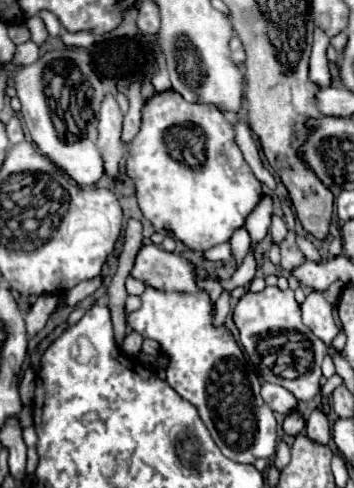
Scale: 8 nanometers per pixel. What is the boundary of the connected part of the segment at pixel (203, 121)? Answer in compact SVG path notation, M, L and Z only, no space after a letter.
M175 90L159 92L145 102L141 130L127 146L125 170L135 184L135 194L143 216L151 220L157 230L171 232L195 252L229 242L233 232L245 224L245 218L263 196L261 182L245 162L233 140L233 126L225 120L221 110L213 104L191 104Z

